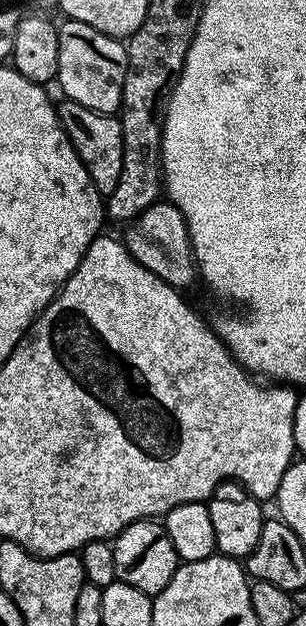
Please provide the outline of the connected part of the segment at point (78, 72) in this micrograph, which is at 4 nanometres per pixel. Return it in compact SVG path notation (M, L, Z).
M68 19L61 22L58 27L60 36L58 37L58 73L55 82L60 83L64 90L64 99L78 101L78 105L86 105L86 109L94 109L103 115L116 115L120 110L122 101L122 89L126 81L126 69L128 68L127 46L117 36L107 35L82 21Z

